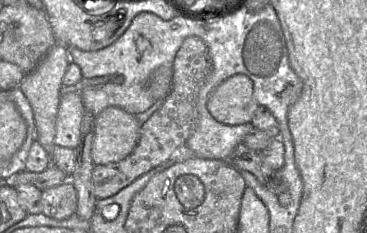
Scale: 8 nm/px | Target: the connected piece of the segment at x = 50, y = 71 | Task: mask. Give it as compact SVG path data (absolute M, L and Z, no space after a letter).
M56 44L48 51L36 69L26 74L20 84L20 88L26 95L34 113L37 141L44 147L49 156L55 145L56 119L61 98L62 79L70 61L68 48Z

